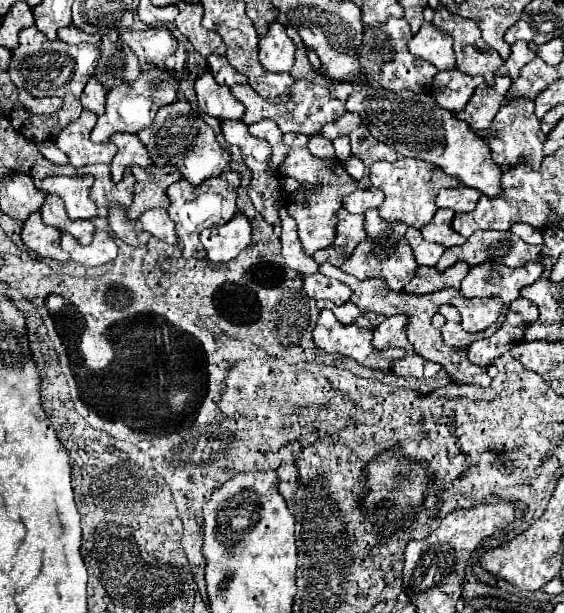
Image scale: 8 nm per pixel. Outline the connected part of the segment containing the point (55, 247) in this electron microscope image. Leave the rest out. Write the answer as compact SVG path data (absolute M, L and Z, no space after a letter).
M33 213L27 219L27 223L23 223L21 237L23 237L23 243L29 249L33 249L35 253L39 253L41 257L51 257L51 259L57 259L61 263L65 263L69 259L67 251L63 251L61 245L59 245L61 231L57 227L45 225L41 221L39 213Z

